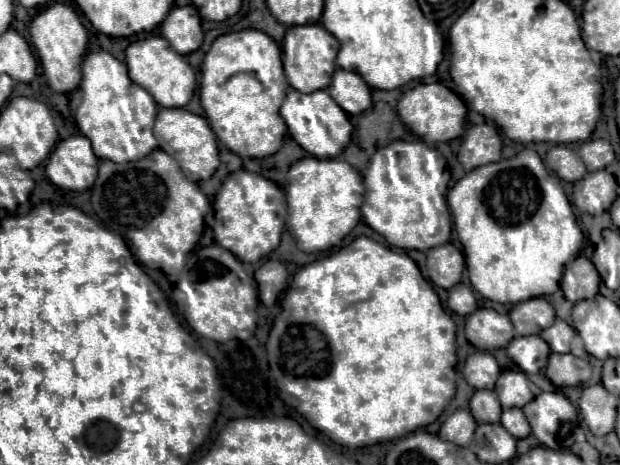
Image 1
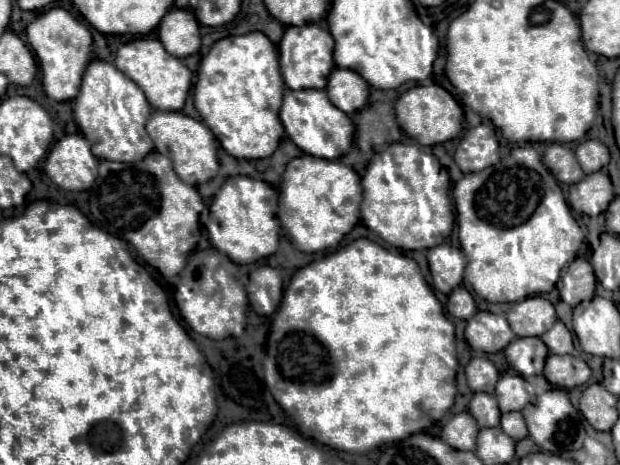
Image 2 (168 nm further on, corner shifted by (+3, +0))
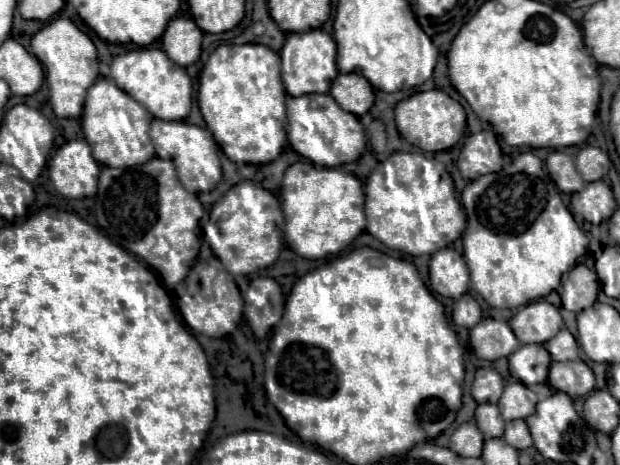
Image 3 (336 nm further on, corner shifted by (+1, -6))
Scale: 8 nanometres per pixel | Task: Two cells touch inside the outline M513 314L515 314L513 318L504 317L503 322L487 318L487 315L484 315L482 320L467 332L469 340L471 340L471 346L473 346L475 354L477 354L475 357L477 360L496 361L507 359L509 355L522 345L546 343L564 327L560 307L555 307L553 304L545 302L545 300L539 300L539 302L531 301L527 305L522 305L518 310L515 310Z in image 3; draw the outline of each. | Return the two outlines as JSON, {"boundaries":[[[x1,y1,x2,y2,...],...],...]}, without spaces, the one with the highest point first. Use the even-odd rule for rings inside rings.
{"boundaries":[[[545,300,531,301,513,314,515,316,507,318,507,321,521,345,544,344,564,327,560,307,555,307]],[[484,315,482,320,467,334,469,334,471,346,477,354,475,357,477,360,507,359,522,346,505,317,503,322,499,322,499,320,493,320,493,318,487,318,487,315]]]}

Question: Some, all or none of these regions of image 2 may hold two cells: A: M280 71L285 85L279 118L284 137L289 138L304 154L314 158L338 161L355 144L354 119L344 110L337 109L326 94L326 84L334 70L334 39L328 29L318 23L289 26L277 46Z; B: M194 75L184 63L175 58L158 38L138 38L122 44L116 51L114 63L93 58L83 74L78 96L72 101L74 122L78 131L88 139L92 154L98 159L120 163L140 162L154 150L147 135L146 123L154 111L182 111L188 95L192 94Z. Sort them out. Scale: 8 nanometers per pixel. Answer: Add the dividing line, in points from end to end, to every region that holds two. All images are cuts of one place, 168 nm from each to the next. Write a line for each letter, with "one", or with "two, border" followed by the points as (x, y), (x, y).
A: two, border (285, 88), (305, 88), (325, 89)
B: two, border (114, 63), (143, 92), (146, 100), (154, 110)

